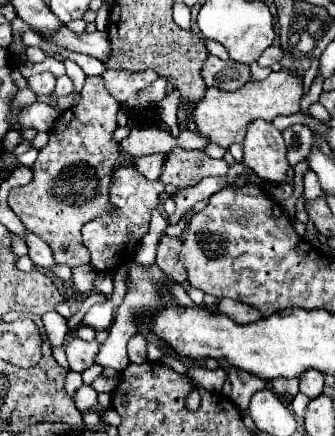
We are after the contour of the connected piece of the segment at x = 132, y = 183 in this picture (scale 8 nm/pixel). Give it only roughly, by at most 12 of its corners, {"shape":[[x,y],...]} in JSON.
{"shape":[[119,165],[111,203],[119,217],[83,227],[97,271],[133,259],[165,185]]}

